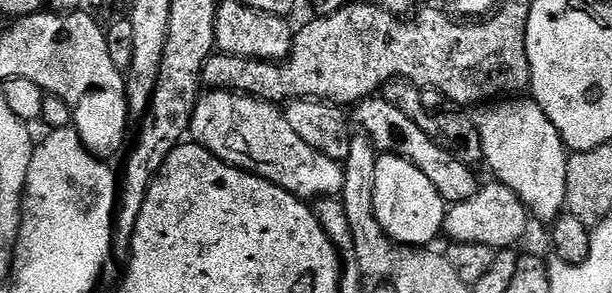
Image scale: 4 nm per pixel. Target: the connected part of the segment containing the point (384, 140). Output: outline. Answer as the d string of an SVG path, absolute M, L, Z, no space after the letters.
M380 96L365 99L364 102L358 102L355 107L355 122L358 127L372 140L374 146L377 147L381 154L397 154L401 158L405 158L411 164L415 164L417 168L425 176L427 180L431 180L431 184L435 184L435 188L439 192L439 196L446 204L454 202L468 202L471 196L475 196L479 189L479 181L477 182L478 171L472 166L460 161L456 153L444 150L444 145L437 146L437 142L424 129L422 123L411 120L411 116L407 116L403 112L399 112L399 108L395 104L387 104L387 100Z

